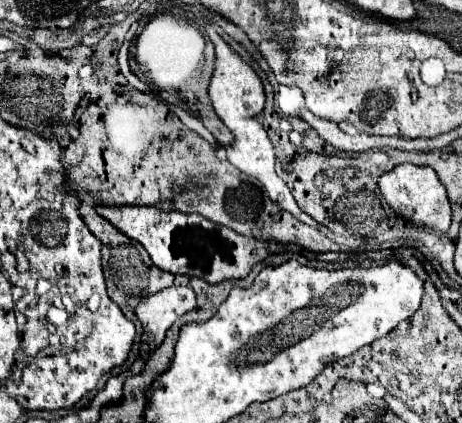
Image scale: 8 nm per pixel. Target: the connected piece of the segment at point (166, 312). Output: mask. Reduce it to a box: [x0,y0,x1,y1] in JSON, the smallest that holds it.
[135,285,195,359]

